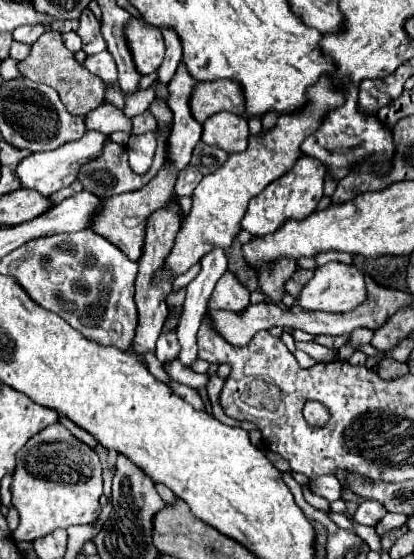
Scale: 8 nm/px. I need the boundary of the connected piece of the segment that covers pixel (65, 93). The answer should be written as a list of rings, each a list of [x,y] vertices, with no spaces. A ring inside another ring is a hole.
[[[45,31],[31,45],[31,53],[23,61],[19,61],[17,67],[23,77],[53,87],[59,93],[63,105],[69,109],[71,115],[87,115],[89,111],[93,111],[95,107],[99,107],[105,101],[105,83],[99,77],[89,75],[89,71],[85,71],[81,67],[81,63],[75,61],[73,53],[63,45],[61,33]]]

